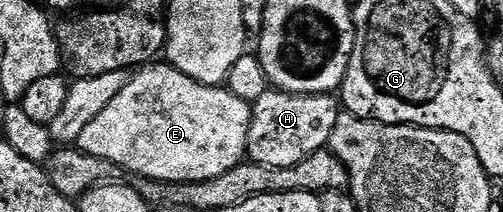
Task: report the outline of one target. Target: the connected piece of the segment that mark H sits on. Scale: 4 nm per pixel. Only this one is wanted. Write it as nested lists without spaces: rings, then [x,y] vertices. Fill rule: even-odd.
[[[267,89],[266,94],[253,102],[250,111],[246,141],[249,161],[268,168],[292,168],[292,164],[300,164],[329,143],[339,113],[337,97],[328,94],[284,94],[280,90]]]

